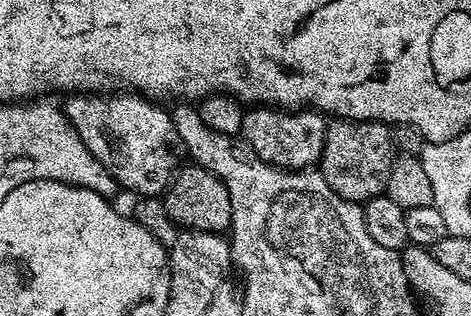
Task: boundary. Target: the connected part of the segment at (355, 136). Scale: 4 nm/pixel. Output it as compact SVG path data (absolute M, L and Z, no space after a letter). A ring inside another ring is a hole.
M337 118L326 129L326 145L318 170L326 185L351 203L363 204L376 195L385 194L394 158L393 128L371 119Z

